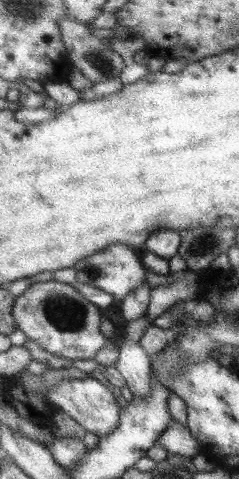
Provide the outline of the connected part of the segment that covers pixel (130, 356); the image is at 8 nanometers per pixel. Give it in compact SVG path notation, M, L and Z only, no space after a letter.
M123 341L117 348L119 356L114 364L125 379L126 387L133 393L133 397L147 399L151 391L152 372L150 358L138 342Z

